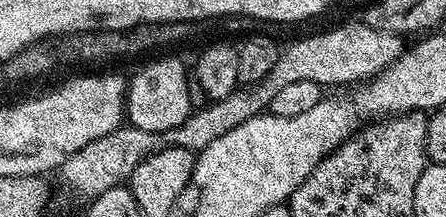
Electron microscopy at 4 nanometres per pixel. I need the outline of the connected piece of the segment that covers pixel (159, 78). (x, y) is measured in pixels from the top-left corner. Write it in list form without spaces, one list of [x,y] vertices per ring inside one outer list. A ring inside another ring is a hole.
[[[160,57],[149,65],[144,65],[132,81],[127,82],[128,96],[126,98],[126,121],[131,128],[142,131],[165,133],[183,123],[188,114],[193,112],[190,103],[187,81],[190,69],[176,57]]]

